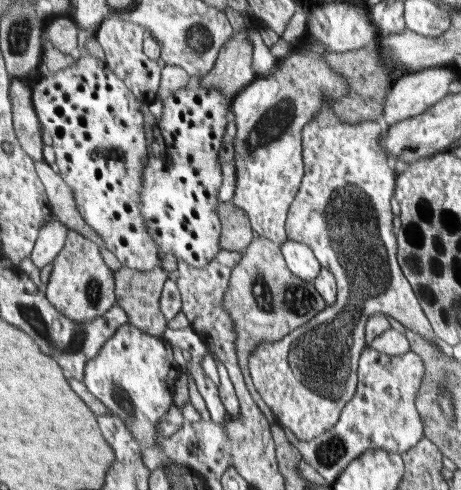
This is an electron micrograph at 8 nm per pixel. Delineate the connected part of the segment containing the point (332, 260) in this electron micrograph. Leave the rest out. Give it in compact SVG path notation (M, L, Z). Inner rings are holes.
M322 102L322 112L310 120L306 127L303 129L303 145L302 145L302 160L304 161L304 172L305 175L301 180L300 190L296 193L295 200L290 203L290 208L287 212L287 222L286 231L287 238L290 240L302 242L306 246L312 249L316 258L319 260L321 267L328 267L332 275L337 282L337 297L336 301L332 303L329 307L327 306L322 312L318 313L315 317L312 317L306 324L298 327L296 331L284 336L283 340L278 342L264 342L263 344L258 344L258 347L254 352L251 353L248 360L248 369L251 380L253 381L256 390L259 392L260 397L264 400L267 405L266 411L271 416L273 421L278 422L278 425L290 429L298 439L302 441L309 441L316 436L328 431L328 429L334 427L340 418L342 410L346 407L348 403L355 394L357 389L357 375L359 368L359 359L361 358L362 352L367 347L365 342L365 330L364 326L369 316L380 312L380 314L388 314L401 322L408 329L412 329L418 332L421 336L424 336L431 342L435 344L437 348L440 348L440 340L433 334L431 323L424 314L420 303L418 302L415 292L412 290L411 284L408 279L404 276L402 269L400 268L400 263L397 259L398 245L397 238L395 235L395 229L392 225L392 219L394 215L392 214L392 209L390 207L390 200L392 200L395 194L395 184L397 178L397 171L393 167L393 163L390 157L386 155L384 147L381 145L381 137L383 136L382 126L374 120L364 120L360 124L348 124L346 120L337 117L334 110L328 104Z

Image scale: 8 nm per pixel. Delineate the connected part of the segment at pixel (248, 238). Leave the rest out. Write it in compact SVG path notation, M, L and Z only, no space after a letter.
M231 201L220 203L218 211L223 225L220 250L242 253L254 239L248 213Z

